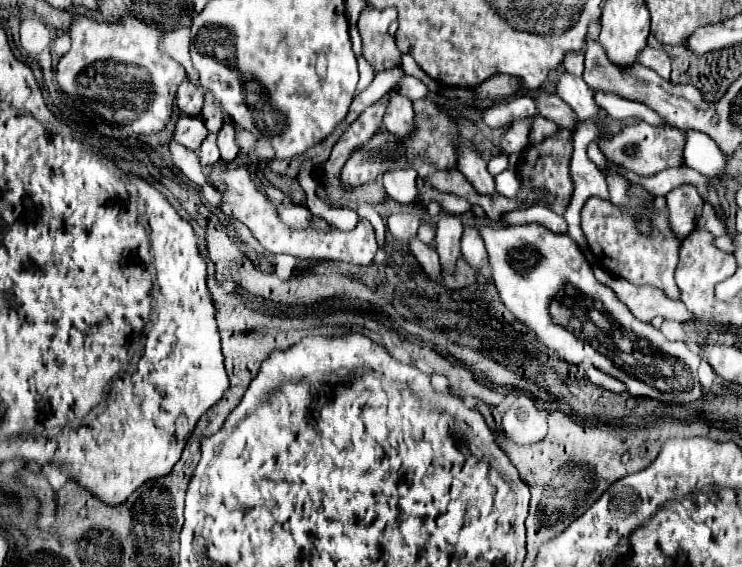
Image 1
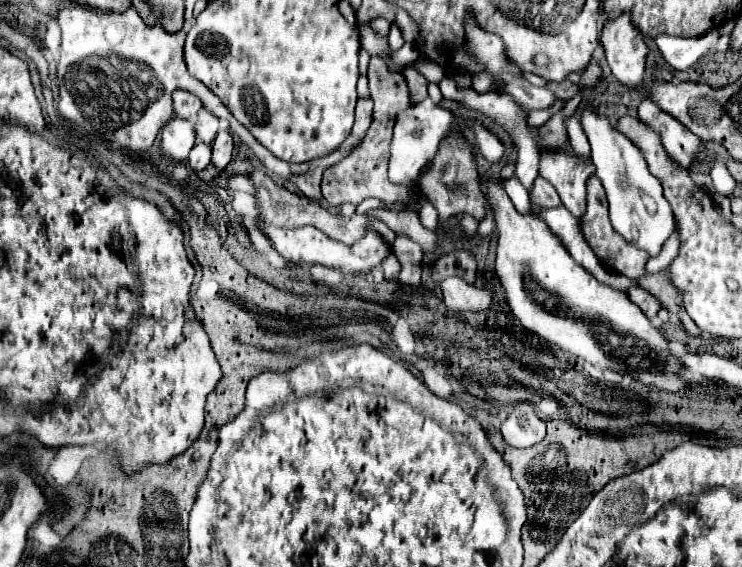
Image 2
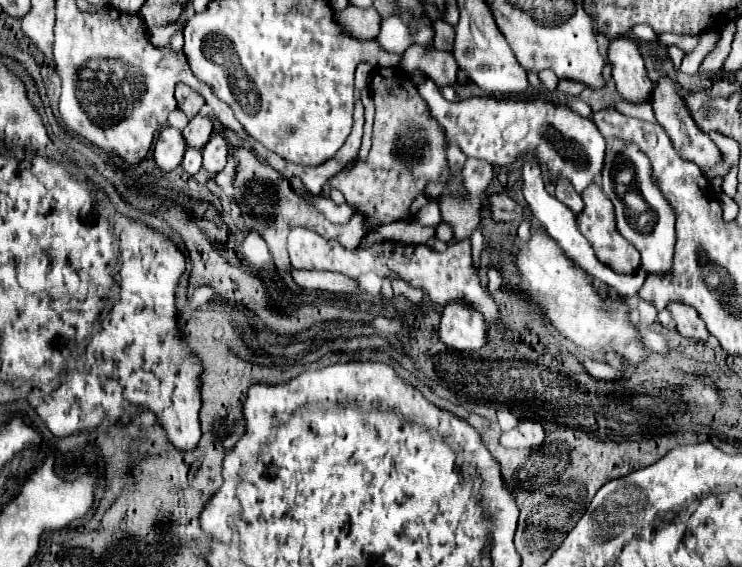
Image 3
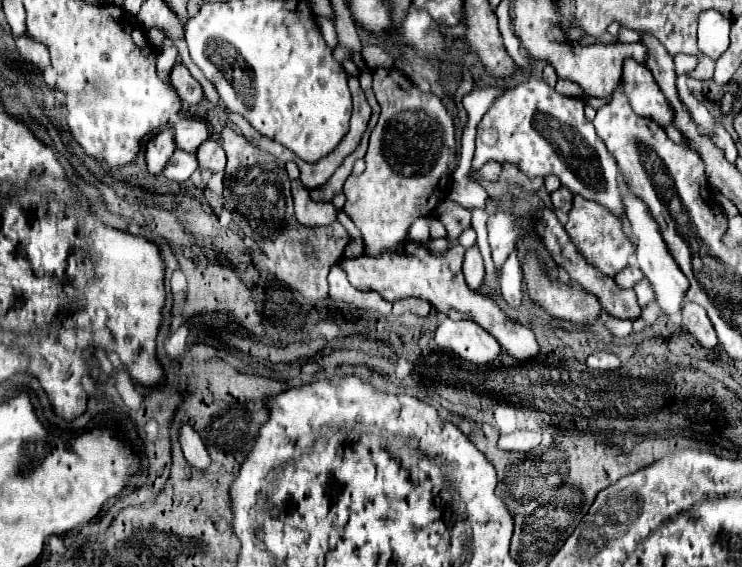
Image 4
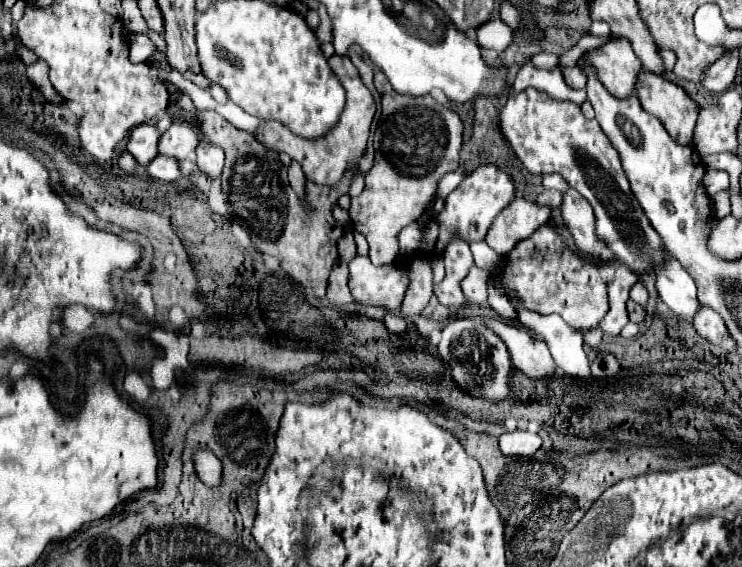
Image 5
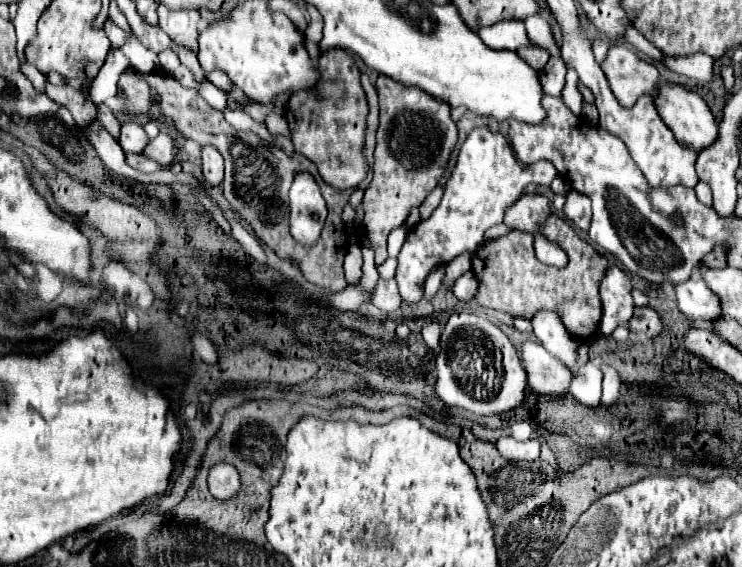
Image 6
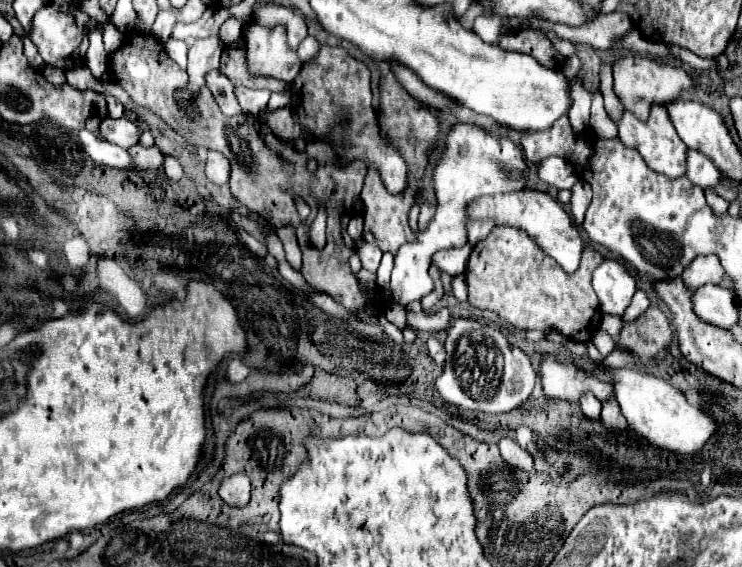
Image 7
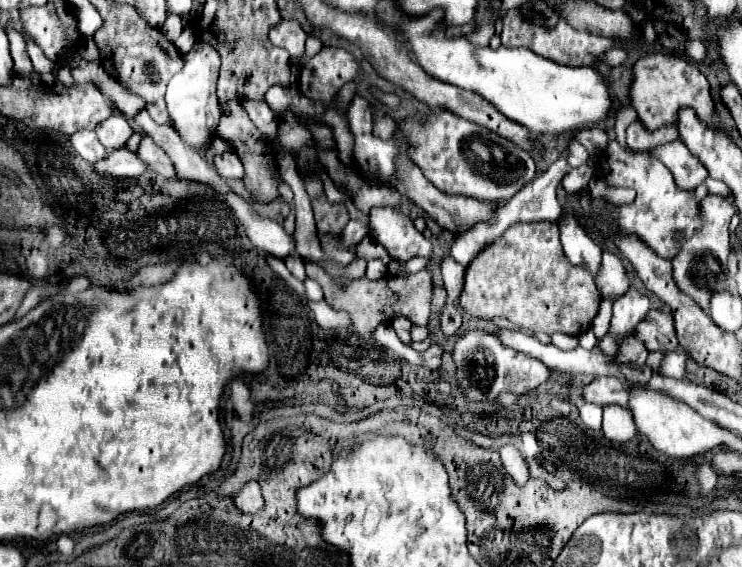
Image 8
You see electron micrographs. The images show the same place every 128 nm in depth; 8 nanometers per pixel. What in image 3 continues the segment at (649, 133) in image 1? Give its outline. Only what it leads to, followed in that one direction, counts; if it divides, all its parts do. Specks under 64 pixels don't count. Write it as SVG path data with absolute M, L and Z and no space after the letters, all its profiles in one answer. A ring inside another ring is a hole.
M660 76L660 80L656 82L654 88L654 98L652 98L652 108L656 114L658 124L666 130L666 134L670 136L670 140L674 142L676 152L686 158L692 160L694 164L698 164L700 168L714 168L716 164L722 162L722 152L718 150L718 146L710 140L710 136L706 132L702 132L698 128L698 124L694 124L694 118L690 116L690 112L686 112L686 102L682 100L682 96L678 94L678 84L668 78L668 76Z

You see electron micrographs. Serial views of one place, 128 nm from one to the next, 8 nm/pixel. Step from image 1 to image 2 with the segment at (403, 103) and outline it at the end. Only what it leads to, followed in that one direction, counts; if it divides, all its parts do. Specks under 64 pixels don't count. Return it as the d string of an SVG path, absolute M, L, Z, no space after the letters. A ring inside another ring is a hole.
M424 98L418 102L412 110L400 112L396 116L396 126L394 126L394 140L392 140L392 158L390 158L390 168L388 168L388 178L394 184L410 184L418 170L438 152L438 144L442 142L442 136L454 128L454 112L442 108L440 104L434 104L432 98Z

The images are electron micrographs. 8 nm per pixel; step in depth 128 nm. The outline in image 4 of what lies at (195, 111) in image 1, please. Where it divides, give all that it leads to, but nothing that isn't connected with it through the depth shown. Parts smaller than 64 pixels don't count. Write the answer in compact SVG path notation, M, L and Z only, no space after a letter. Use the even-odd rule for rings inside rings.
M182 60L176 62L176 66L172 68L172 84L178 90L178 96L182 98L182 102L186 104L196 104L202 98L202 86L200 82L188 72L188 68L182 64Z

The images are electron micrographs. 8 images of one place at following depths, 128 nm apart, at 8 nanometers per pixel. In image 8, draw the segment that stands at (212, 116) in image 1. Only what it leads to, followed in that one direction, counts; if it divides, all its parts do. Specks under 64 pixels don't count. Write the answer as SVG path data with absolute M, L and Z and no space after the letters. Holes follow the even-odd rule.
M118 148L114 152L108 152L108 156L104 156L102 160L94 162L94 172L100 178L110 178L110 180L124 180L124 178L136 178L144 172L144 164L142 160L126 150L126 148Z

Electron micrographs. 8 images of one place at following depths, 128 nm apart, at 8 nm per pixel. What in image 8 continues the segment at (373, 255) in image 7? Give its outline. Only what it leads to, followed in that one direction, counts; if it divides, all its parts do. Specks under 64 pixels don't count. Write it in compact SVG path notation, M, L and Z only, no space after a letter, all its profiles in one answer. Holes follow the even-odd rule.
M380 260L368 262L368 270L366 270L366 276L368 276L370 280L378 280L378 278L382 278L384 274L386 274L386 268L384 268L384 264L382 264Z

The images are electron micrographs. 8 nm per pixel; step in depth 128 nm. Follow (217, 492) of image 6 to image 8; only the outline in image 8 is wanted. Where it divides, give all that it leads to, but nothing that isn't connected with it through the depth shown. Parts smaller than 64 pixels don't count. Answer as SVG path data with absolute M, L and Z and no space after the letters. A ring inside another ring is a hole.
M256 480L248 482L236 496L234 496L234 504L238 510L246 512L246 514L256 514L264 508L264 498L262 498L262 490L258 486Z

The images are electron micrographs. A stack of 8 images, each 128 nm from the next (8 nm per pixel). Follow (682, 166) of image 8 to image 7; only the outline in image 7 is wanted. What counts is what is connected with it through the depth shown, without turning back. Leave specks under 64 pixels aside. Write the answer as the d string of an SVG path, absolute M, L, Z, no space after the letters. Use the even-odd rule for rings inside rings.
M686 150L686 178L692 184L704 186L704 188L712 188L722 180L712 160L696 150Z

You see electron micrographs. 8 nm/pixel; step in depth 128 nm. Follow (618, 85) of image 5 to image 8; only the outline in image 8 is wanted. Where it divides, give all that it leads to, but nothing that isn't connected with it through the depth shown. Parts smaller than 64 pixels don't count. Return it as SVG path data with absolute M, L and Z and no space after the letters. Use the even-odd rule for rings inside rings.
M656 52L640 58L634 64L634 82L630 90L630 100L638 118L644 122L648 130L662 128L666 124L678 122L680 108L692 108L700 120L708 126L716 126L716 104L710 94L710 86L706 76L688 60L674 56L670 52Z

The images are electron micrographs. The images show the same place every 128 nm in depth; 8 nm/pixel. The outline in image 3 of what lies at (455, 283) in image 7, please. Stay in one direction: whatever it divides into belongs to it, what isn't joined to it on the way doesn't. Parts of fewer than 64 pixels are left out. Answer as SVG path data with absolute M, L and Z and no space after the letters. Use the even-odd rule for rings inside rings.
M476 230L476 232L472 234L472 264L474 264L474 270L476 270L476 272L480 270L480 254L482 254L484 248L486 248L484 238L482 238L482 234Z

